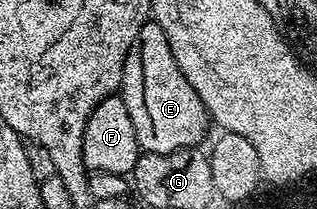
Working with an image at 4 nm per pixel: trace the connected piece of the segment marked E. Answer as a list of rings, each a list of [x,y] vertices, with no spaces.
[[[149,22],[142,26],[142,30],[138,30],[138,38],[134,46],[130,46],[124,63],[124,77],[120,83],[120,92],[126,102],[126,110],[130,110],[130,122],[134,122],[134,134],[144,152],[166,154],[179,148],[203,145],[204,135],[207,134],[208,128],[210,129],[208,111],[202,98],[198,98],[198,90],[194,90],[194,86],[186,82],[182,70],[178,70],[178,62],[174,62],[170,42],[166,42],[166,34],[162,26]]]

